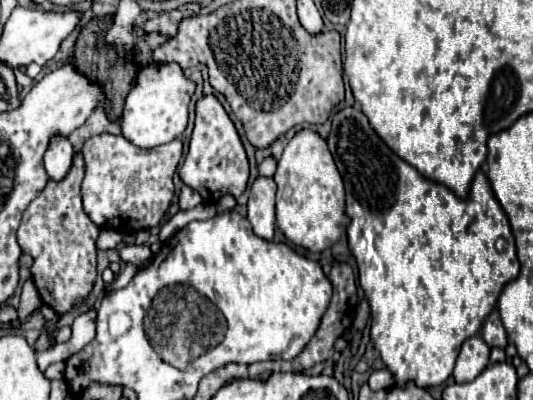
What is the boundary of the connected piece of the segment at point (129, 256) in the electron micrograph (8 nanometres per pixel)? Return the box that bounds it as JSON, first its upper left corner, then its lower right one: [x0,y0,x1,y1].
[117,244,153,268]

